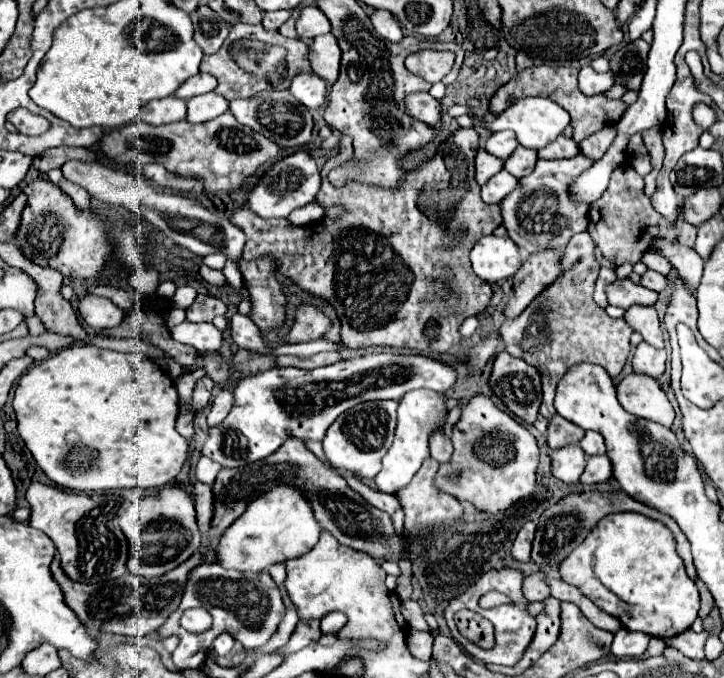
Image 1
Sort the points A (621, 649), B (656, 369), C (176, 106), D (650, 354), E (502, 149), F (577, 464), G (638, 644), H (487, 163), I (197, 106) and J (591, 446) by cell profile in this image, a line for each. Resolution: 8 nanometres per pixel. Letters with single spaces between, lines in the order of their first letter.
A G
B D
C
E
F
H
I
J

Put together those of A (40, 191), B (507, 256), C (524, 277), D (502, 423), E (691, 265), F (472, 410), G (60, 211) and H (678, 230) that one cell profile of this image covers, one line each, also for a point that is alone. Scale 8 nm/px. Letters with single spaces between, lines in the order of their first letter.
A G
B
C
D F
E
H

